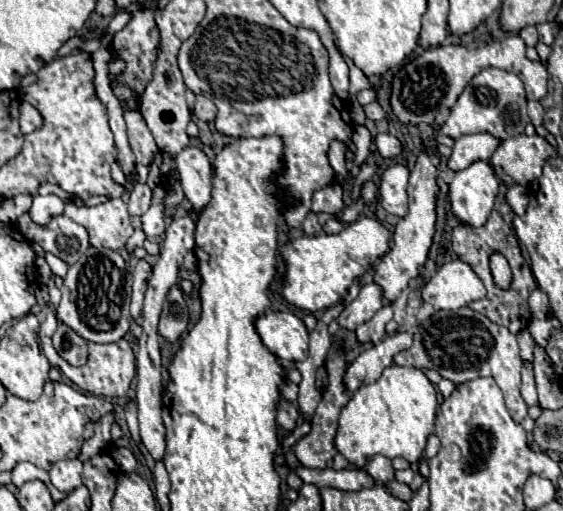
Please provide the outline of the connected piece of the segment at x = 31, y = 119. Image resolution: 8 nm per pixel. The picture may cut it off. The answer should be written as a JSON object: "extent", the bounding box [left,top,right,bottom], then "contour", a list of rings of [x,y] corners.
{"extent":[20,102,42,134],"contour":[[[20,102],[20,130],[22,130],[22,134],[34,132],[40,126],[42,126],[40,112],[28,102]]]}

